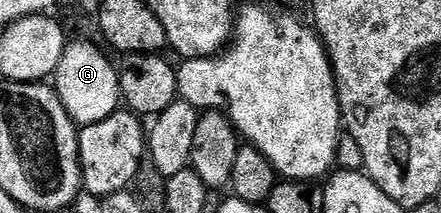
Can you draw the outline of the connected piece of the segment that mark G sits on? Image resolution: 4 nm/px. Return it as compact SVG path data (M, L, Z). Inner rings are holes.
M79 39L69 40L62 51L62 59L58 63L54 74L54 88L58 99L62 99L66 111L77 127L102 123L102 119L106 119L110 114L121 108L120 74L114 61L111 61L106 53L103 48L96 46L94 43Z

